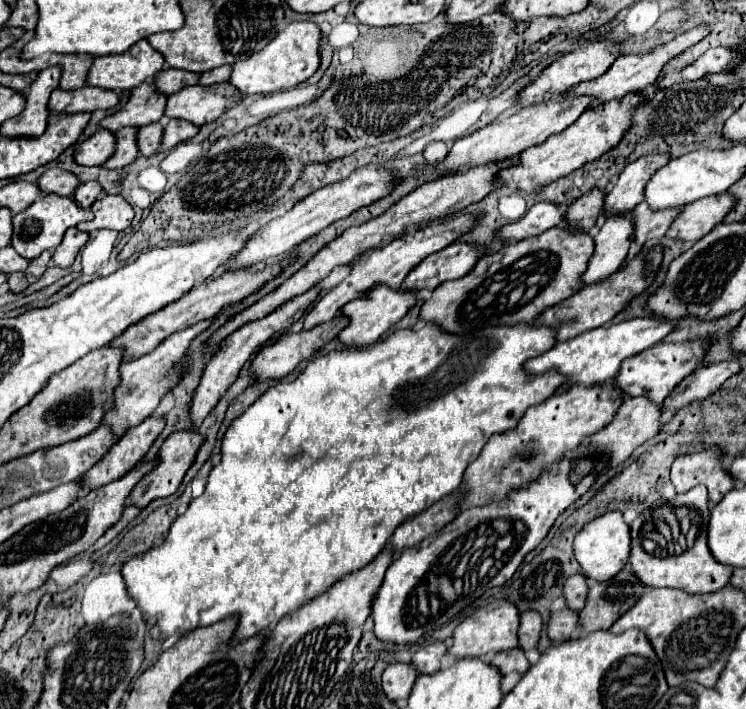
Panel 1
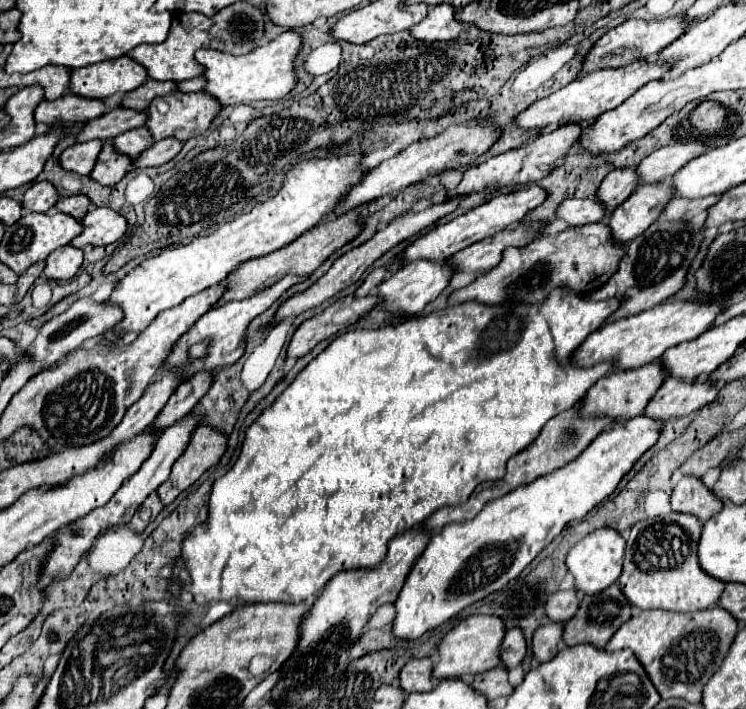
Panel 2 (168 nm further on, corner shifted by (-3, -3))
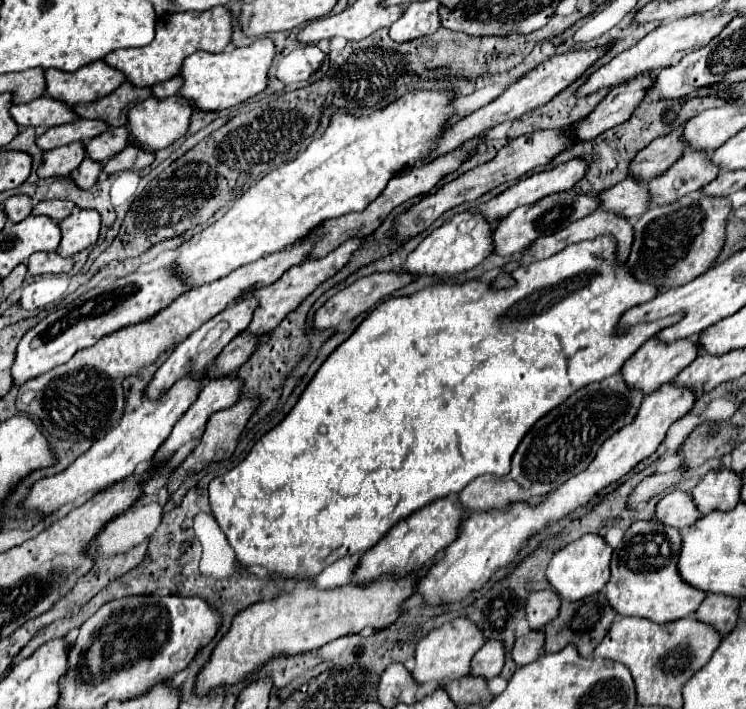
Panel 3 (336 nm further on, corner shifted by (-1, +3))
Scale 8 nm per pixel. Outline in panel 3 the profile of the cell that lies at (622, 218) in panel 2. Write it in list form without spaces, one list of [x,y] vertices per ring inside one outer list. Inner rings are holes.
[[[687,149],[665,175],[649,181],[649,191],[653,193],[651,205],[669,205],[683,195],[703,189],[717,175],[719,169],[711,165],[709,153],[693,153],[693,149]]]

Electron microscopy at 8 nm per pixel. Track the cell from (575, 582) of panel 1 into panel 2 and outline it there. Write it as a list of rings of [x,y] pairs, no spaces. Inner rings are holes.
[[[575,589],[569,591],[555,591],[549,599],[547,599],[547,617],[553,621],[569,621],[575,611],[579,607],[579,595]]]

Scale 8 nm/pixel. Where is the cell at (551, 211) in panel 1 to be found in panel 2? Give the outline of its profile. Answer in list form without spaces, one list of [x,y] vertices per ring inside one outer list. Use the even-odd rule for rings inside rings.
[[[563,199],[555,209],[555,219],[565,221],[567,225],[587,225],[597,223],[605,215],[597,199]]]

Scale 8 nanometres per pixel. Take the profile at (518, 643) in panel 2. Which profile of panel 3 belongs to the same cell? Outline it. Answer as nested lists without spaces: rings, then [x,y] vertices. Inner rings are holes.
[[[487,641],[479,653],[475,653],[471,661],[471,673],[473,677],[483,677],[483,679],[493,679],[501,673],[505,663],[505,653],[503,653],[503,643],[501,641]]]

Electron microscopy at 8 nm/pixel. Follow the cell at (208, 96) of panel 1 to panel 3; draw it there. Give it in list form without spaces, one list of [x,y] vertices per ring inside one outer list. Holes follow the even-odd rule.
[[[173,95],[173,97],[167,97],[167,99],[149,97],[147,101],[129,109],[129,117],[127,117],[129,141],[147,149],[147,151],[165,149],[173,141],[177,141],[179,137],[183,137],[187,133],[189,119],[191,119],[191,105],[183,97],[179,97],[179,95]]]

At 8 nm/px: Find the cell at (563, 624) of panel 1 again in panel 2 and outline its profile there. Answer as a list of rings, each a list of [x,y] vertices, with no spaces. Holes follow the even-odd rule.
[[[545,623],[533,635],[533,655],[539,663],[553,659],[563,641],[563,625],[565,623]]]

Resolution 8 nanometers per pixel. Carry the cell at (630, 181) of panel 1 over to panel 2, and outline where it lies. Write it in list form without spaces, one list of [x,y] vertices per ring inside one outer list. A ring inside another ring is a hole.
[[[679,143],[679,145],[667,145],[643,159],[635,171],[639,175],[639,185],[655,185],[661,181],[671,179],[683,163],[689,163],[697,155],[705,151],[703,145],[699,143]]]

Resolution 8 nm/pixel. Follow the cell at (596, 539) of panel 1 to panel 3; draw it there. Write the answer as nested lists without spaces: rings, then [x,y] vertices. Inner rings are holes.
[[[583,535],[581,539],[569,543],[567,547],[559,549],[547,567],[547,581],[551,589],[561,597],[569,601],[579,601],[583,597],[589,597],[593,593],[603,591],[603,587],[609,581],[609,561],[611,561],[613,549],[603,541],[599,535]]]

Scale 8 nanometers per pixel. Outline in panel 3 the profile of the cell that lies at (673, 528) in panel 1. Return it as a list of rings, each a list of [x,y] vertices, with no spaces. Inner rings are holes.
[[[657,519],[635,521],[625,531],[621,545],[613,551],[613,559],[611,559],[611,579],[607,581],[605,597],[609,597],[609,605],[613,605],[613,611],[623,617],[649,619],[659,625],[693,615],[697,605],[701,605],[705,593],[701,593],[699,589],[693,589],[691,585],[685,585],[685,581],[679,577],[679,571],[677,571],[679,549],[681,549],[681,533],[677,529],[665,527]]]

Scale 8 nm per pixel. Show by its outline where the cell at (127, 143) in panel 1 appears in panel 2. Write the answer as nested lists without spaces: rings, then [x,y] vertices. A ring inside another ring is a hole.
[[[107,139],[95,169],[91,171],[91,177],[101,185],[115,185],[131,171],[131,167],[133,161],[129,161],[125,155],[119,155],[117,151],[111,151],[111,139]]]

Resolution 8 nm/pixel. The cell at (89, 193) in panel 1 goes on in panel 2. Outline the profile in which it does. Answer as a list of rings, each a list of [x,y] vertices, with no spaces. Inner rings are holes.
[[[69,195],[69,197],[63,197],[61,201],[57,201],[55,207],[57,207],[57,211],[73,215],[75,219],[81,221],[83,215],[89,211],[91,201],[87,199],[87,195]]]

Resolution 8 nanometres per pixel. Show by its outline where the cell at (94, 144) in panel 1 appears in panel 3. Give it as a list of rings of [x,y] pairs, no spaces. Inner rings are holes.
[[[71,143],[71,145],[63,145],[63,147],[57,147],[57,149],[45,151],[43,161],[37,169],[37,175],[41,179],[67,177],[73,169],[79,167],[83,157],[85,157],[83,143]]]

